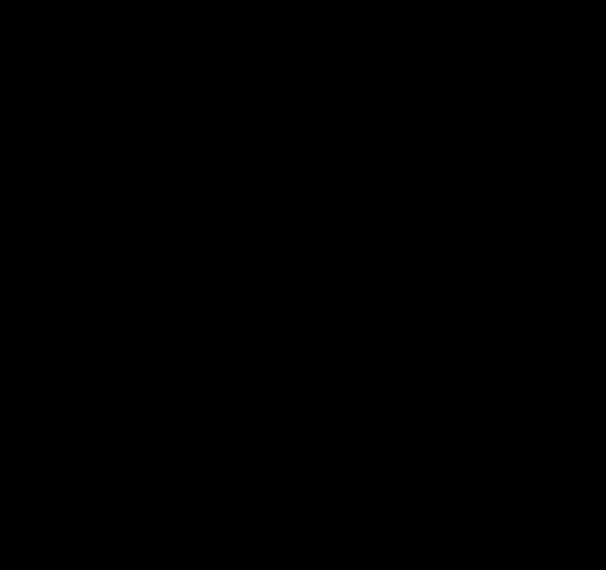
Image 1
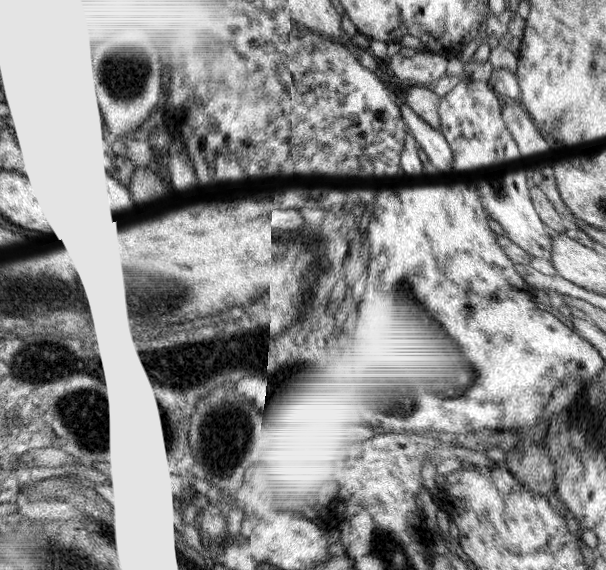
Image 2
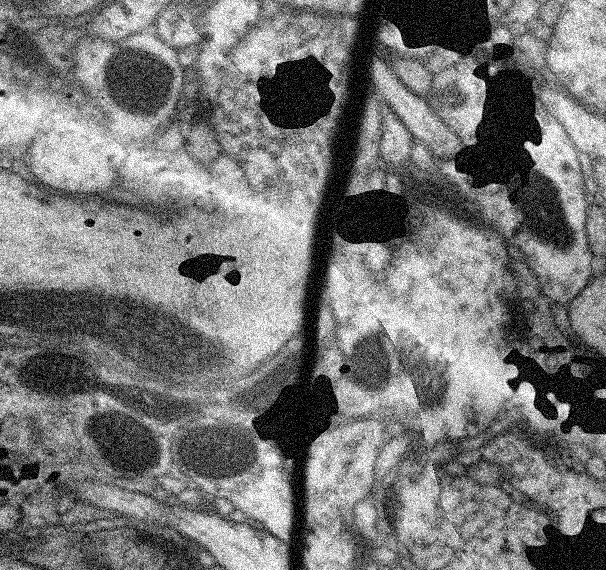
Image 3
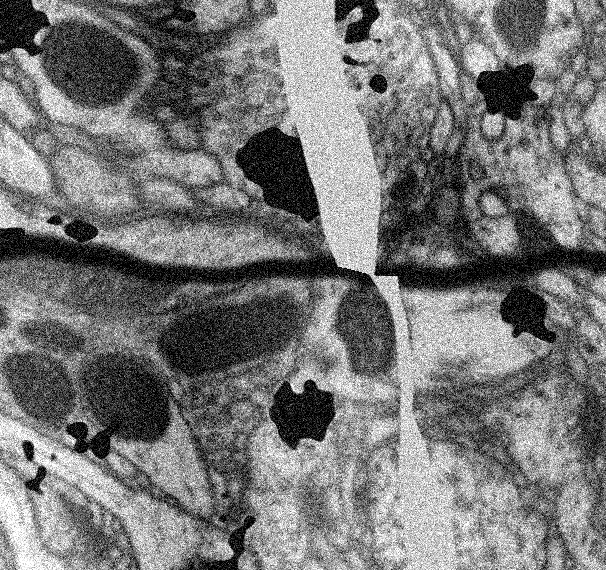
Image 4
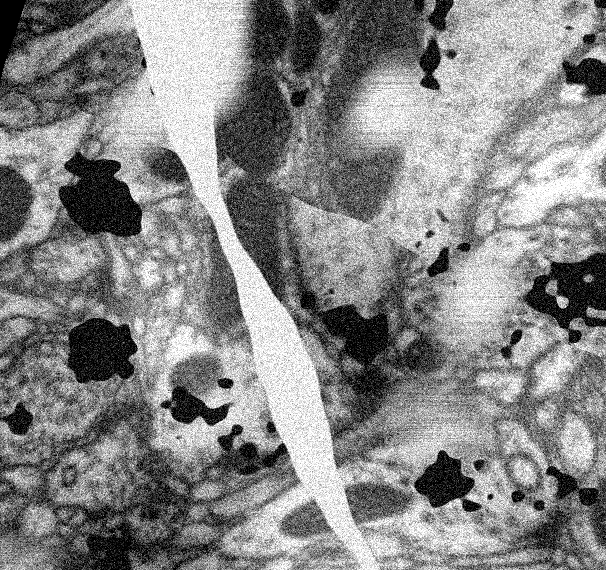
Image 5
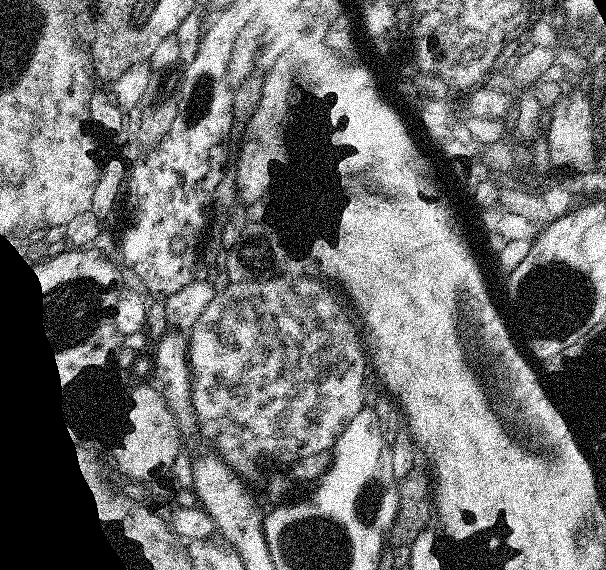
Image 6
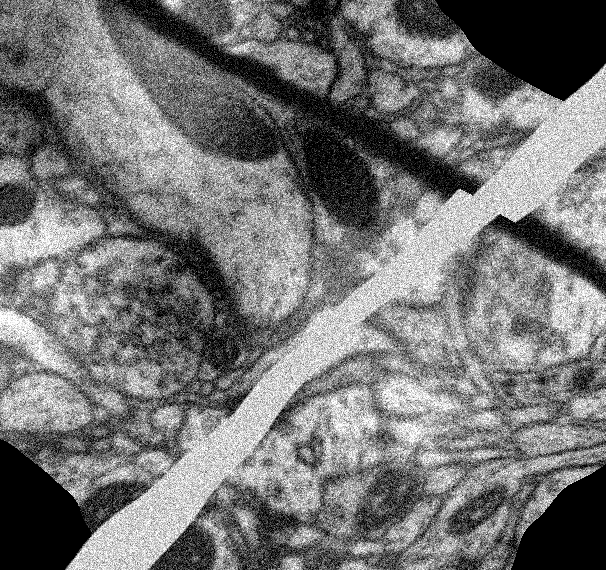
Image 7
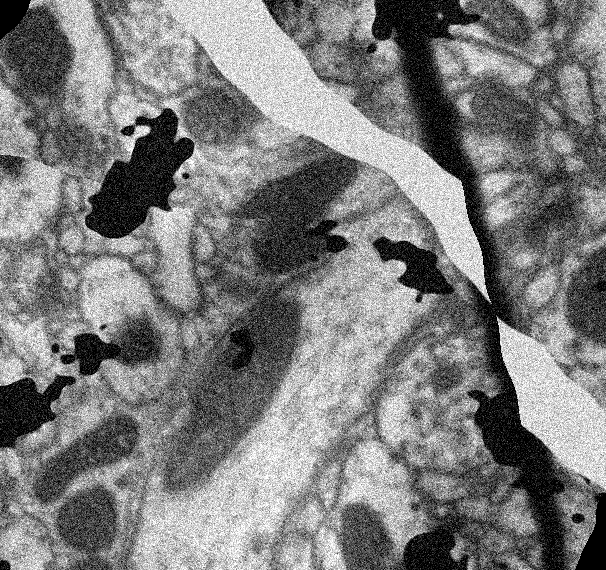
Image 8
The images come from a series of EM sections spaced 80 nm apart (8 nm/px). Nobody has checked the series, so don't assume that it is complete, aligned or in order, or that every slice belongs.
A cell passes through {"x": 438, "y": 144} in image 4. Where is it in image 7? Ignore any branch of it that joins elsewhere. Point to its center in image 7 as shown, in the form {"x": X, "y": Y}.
{"x": 167, "y": 418}

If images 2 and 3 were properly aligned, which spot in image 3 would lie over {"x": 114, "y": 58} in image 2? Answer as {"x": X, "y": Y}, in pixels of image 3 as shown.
{"x": 124, "y": 66}

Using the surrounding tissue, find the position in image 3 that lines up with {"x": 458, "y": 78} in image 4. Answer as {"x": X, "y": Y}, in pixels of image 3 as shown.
{"x": 386, "y": 65}

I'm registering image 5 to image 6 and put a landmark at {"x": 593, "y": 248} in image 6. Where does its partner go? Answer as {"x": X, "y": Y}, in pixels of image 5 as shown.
{"x": 126, "y": 158}

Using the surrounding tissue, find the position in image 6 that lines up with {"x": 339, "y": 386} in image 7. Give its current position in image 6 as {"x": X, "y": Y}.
{"x": 230, "y": 137}

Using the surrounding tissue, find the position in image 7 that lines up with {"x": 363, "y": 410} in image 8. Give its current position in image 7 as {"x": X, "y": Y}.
{"x": 141, "y": 228}

